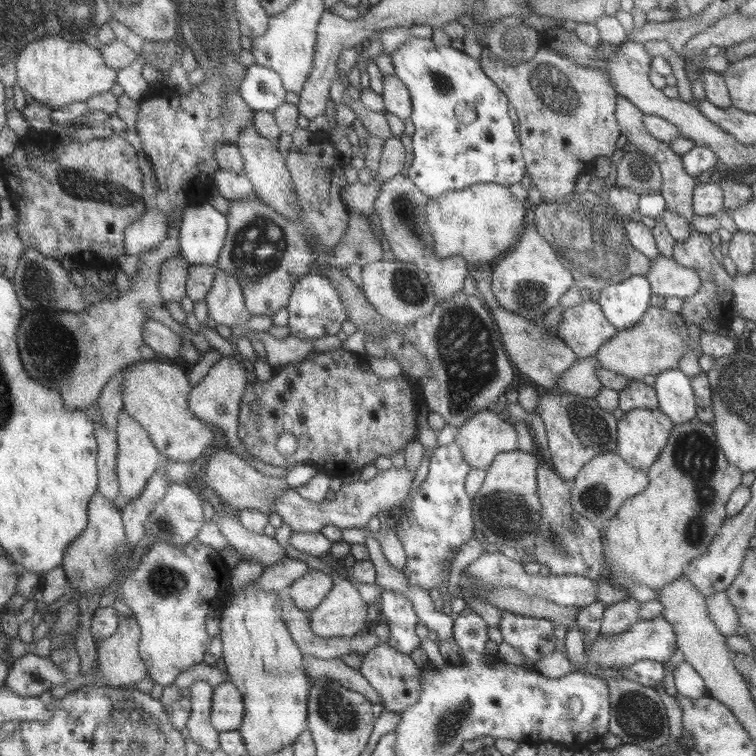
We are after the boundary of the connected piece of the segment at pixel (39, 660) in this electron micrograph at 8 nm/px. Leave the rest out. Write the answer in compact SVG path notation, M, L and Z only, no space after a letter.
M28 653L12 660L5 688L20 697L40 697L53 687L66 683L66 674L47 657Z

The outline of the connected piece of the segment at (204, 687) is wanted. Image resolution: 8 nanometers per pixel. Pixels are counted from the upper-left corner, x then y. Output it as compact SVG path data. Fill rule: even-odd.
M198 680L192 683L190 691L191 713L186 722L187 734L198 744L200 750L213 753L220 746L220 732L210 722L213 688L208 682Z

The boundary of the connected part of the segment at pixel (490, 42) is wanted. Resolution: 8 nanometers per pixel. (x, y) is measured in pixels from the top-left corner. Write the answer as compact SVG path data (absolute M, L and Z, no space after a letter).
M516 15L500 18L486 39L488 48L509 66L529 62L542 43L540 33Z

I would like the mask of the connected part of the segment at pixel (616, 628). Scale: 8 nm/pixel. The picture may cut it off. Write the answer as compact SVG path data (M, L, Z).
M634 597L607 605L601 620L601 634L604 636L619 635L626 632L641 618L641 602Z

